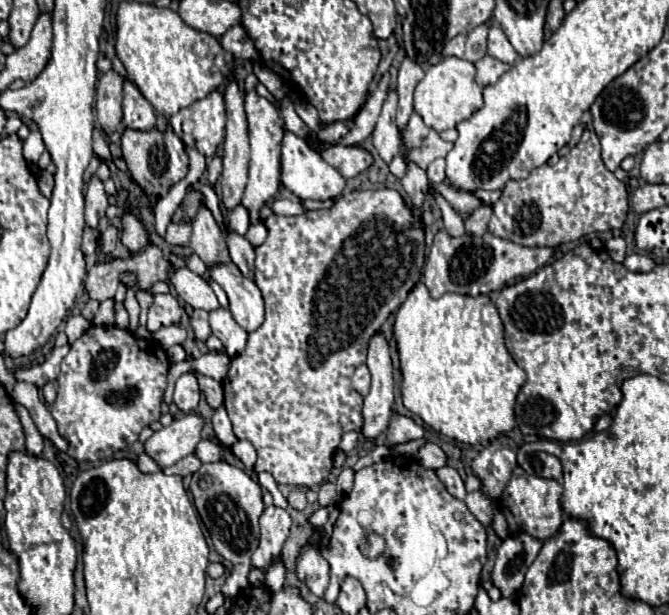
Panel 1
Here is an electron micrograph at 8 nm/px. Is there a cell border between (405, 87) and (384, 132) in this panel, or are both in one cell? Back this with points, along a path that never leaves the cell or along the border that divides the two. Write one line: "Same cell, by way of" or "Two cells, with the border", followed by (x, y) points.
Two cells, with the border (396, 90), (398, 94), (398, 110), (396, 115), (396, 123), (398, 126), (398, 131), (401, 134)

